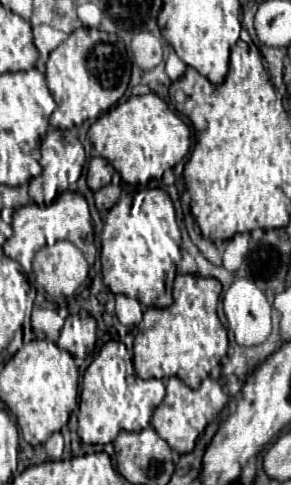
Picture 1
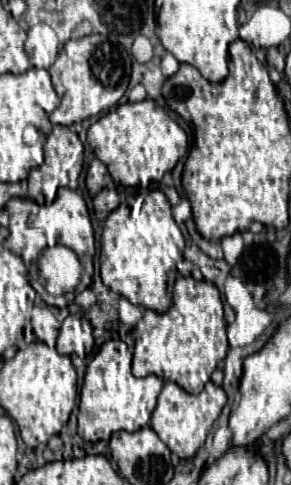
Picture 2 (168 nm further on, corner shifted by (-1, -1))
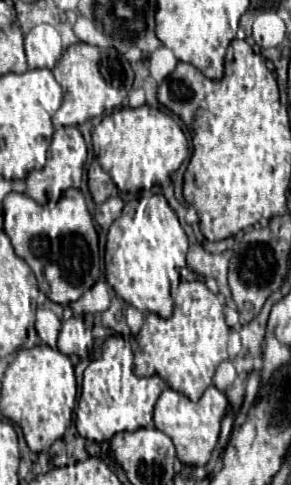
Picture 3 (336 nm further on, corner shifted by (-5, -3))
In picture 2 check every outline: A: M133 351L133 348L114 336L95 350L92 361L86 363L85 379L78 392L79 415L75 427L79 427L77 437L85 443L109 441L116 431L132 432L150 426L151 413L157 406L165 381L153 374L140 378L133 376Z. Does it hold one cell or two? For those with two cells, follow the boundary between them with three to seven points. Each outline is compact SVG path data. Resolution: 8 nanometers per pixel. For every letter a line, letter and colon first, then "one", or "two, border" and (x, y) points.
A: one

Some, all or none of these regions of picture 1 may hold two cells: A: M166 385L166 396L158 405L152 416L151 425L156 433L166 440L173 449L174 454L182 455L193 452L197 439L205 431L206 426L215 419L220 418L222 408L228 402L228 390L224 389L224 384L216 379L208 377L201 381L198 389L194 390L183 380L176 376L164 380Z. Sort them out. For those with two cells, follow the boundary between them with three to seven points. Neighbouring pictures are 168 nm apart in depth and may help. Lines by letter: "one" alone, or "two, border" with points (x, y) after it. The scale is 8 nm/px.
A: one

